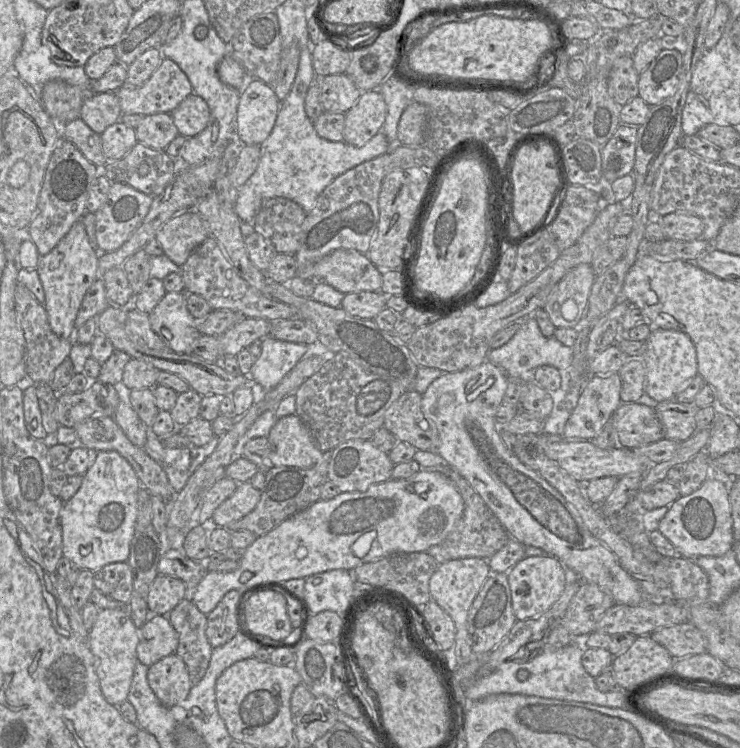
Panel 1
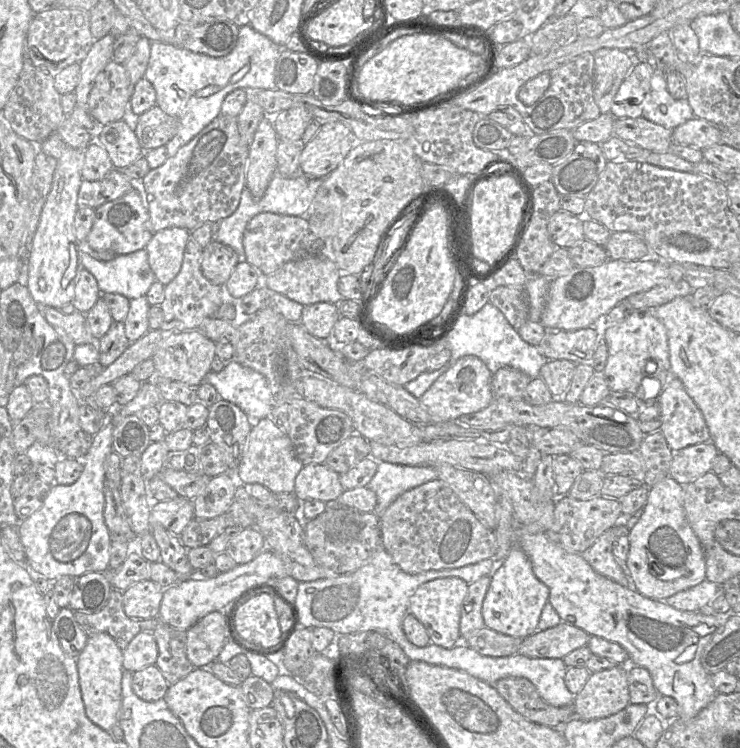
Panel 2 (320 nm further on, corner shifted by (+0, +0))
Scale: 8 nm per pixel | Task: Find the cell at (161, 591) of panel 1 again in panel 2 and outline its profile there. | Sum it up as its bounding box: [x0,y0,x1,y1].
[123,580,164,619]

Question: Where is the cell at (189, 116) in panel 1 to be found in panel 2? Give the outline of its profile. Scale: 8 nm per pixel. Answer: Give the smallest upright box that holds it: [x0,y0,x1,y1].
[133,105,178,152]

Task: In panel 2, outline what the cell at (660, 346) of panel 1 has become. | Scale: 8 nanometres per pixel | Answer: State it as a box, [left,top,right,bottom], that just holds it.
[603,309,671,393]

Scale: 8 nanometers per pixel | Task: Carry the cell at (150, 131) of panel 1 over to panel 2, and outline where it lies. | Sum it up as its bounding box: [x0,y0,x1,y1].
[95,119,144,169]

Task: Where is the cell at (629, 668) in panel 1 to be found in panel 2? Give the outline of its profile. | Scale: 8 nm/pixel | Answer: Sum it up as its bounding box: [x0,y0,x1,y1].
[574,665,630,720]

